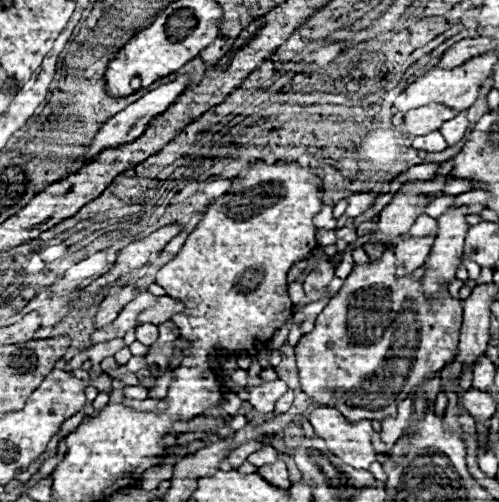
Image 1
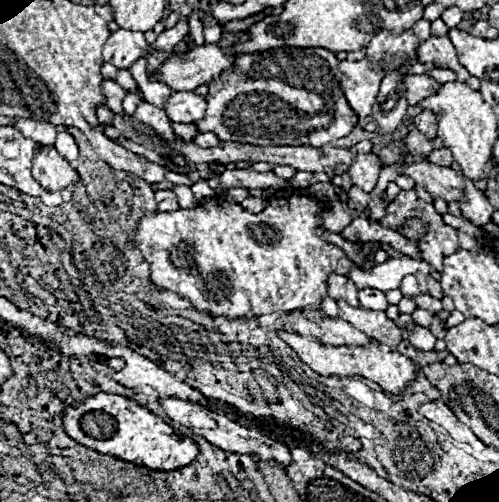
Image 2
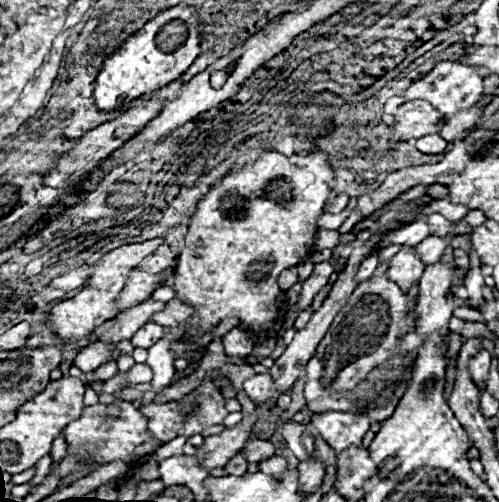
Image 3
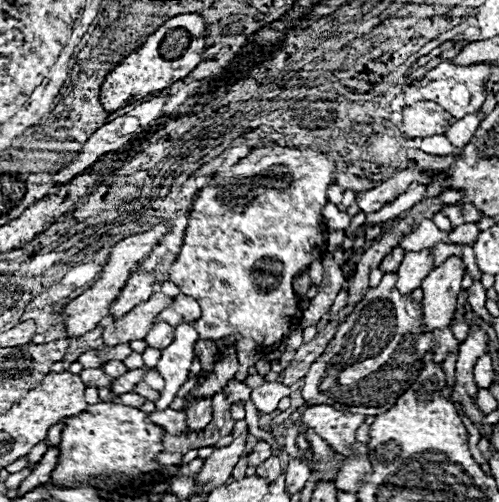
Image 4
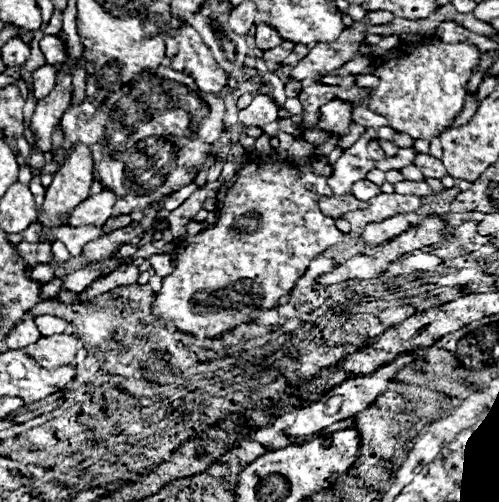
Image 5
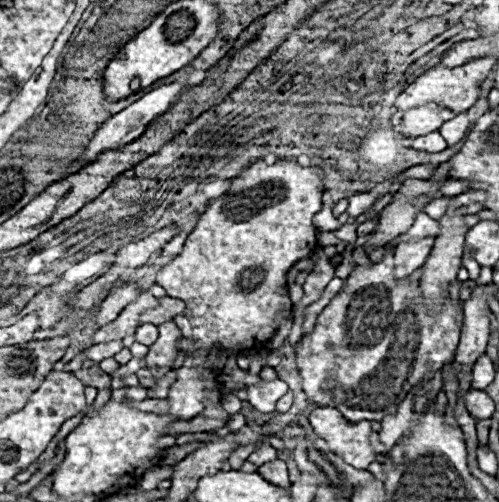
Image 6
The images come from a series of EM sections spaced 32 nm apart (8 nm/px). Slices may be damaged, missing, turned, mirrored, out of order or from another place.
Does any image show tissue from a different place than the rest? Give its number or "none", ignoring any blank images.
none

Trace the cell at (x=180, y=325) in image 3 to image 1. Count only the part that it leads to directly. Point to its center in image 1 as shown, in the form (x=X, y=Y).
(x=159, y=314)

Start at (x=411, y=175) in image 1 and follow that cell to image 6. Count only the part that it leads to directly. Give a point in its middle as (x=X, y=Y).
(x=419, y=172)

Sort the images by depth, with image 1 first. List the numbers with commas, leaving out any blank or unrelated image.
1, 6, 5, 4, 2, 3

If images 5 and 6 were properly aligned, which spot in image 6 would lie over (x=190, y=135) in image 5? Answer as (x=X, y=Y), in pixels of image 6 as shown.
(x=334, y=359)

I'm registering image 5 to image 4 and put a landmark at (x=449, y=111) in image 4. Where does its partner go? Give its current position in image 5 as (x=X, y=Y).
(x=31, y=356)

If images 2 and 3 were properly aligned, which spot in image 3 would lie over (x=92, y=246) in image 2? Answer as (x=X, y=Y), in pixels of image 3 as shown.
(x=331, y=116)

